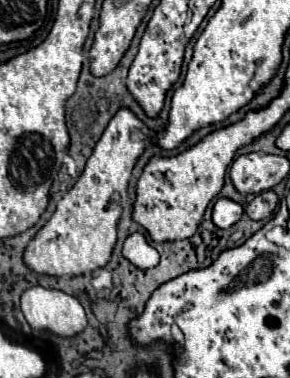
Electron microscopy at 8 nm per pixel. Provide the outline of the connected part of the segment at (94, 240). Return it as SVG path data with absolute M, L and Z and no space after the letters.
M121 108L111 118L101 140L93 148L83 174L57 204L49 222L25 248L23 260L31 270L49 276L79 276L103 268L111 260L129 178L139 156L145 152L145 146L155 142L153 134L155 132L149 130L129 108Z

